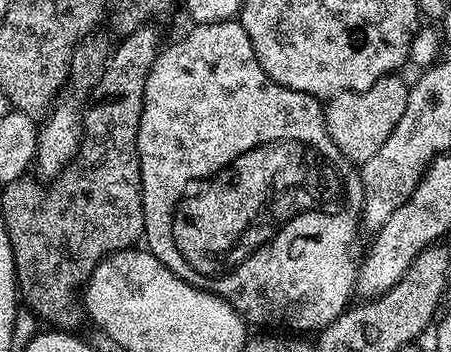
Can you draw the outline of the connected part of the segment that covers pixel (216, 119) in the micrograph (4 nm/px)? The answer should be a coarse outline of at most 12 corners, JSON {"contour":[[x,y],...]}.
{"contour":[[236,18],[162,46],[144,246],[257,327],[355,295],[361,172]]}

